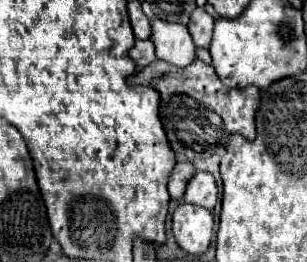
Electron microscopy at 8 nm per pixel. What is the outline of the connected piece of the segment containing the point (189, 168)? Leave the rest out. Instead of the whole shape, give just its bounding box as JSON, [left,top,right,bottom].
[168,160,194,200]

